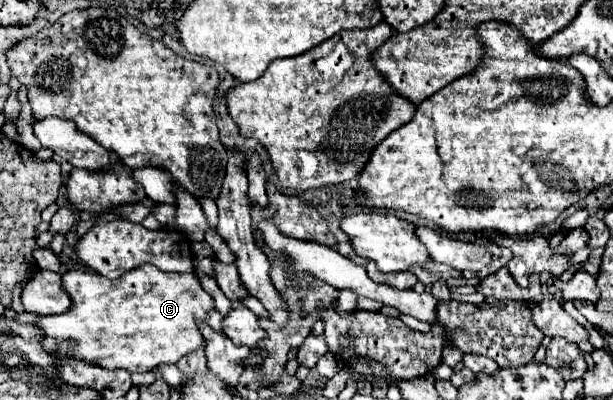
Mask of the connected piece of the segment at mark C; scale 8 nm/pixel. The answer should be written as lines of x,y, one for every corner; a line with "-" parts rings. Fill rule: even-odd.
141,265
141,269
133,269
133,273
125,273
125,277
119,277
117,281
109,281
93,271
67,271
63,273
63,289
69,293
73,309
61,315
41,317
37,325
47,335
43,347
51,353
59,341
75,339
77,347
73,349
71,357
103,365
107,369
123,367
129,373
145,373
193,353
195,346
201,346
204,342
197,321
203,323
209,311
215,309
213,297
201,287
201,281
195,273
165,273
161,269
153,269
153,265

